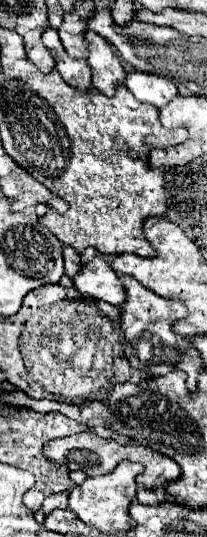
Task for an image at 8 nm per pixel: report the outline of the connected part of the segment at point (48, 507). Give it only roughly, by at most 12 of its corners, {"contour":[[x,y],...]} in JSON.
{"contour":[[68,492],[48,496],[44,514],[56,508],[68,508]]}

